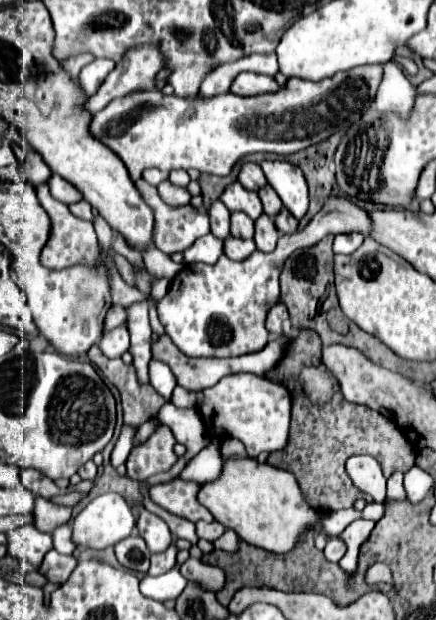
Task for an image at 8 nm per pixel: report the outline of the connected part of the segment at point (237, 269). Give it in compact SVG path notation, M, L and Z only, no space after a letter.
M330 197L326 201L326 207L314 215L314 219L308 223L306 229L294 233L294 235L282 235L278 239L278 245L272 253L256 251L250 255L250 259L244 261L230 261L226 255L218 259L216 265L206 263L192 263L186 265L174 279L166 293L166 297L158 303L158 315L166 329L166 335L170 333L170 339L174 345L188 357L238 357L246 353L254 353L266 347L268 343L268 329L266 329L266 315L268 311L280 301L280 273L286 259L300 247L312 247L326 235L338 235L338 233L352 233L358 231L362 235L370 235L372 221L366 211L362 211L358 205L350 203L342 197Z

